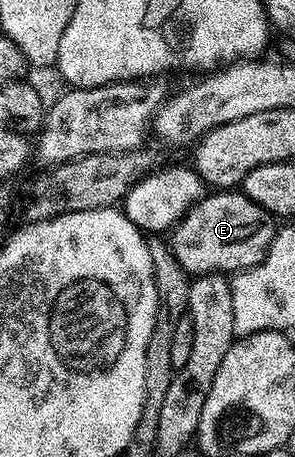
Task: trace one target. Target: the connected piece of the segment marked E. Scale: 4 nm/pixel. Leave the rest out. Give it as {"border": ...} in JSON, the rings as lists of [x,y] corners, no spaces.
{"border":[[[214,191],[210,194],[211,197],[203,196],[190,205],[181,220],[173,226],[174,234],[168,237],[170,252],[190,275],[227,271],[226,269],[230,269],[229,271],[249,269],[262,259],[271,239],[274,238],[276,229],[275,226],[270,226],[271,216],[257,203],[248,199],[242,191]]]}

